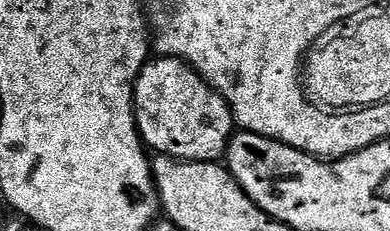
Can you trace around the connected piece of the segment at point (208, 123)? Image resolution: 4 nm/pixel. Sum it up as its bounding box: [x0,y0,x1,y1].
[132,59,228,162]

